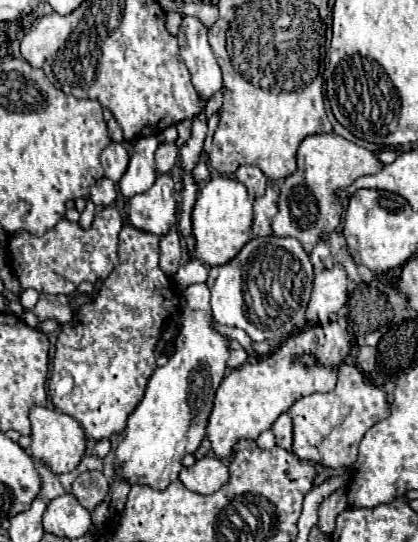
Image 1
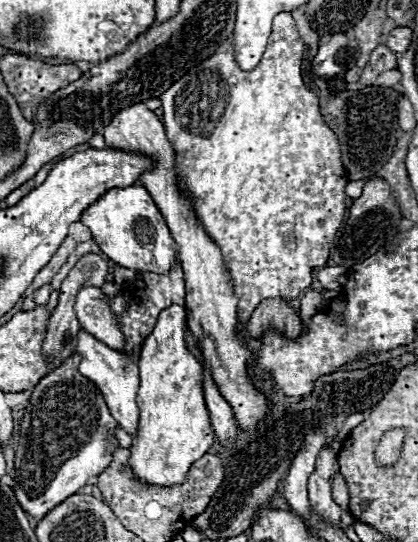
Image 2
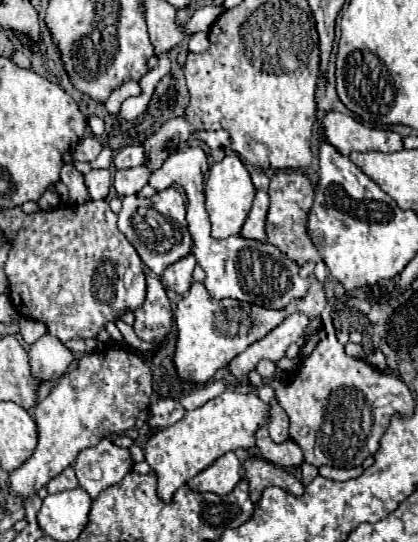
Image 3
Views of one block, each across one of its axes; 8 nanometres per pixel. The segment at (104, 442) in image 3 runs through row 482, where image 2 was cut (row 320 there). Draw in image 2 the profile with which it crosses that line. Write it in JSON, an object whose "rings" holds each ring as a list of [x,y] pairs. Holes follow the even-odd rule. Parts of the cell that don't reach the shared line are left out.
{"rings":[[[84,286],[76,294],[76,316],[80,326],[90,332],[96,340],[104,342],[112,350],[122,352],[124,336],[118,328],[118,318],[110,312],[108,298],[102,294],[100,288]]]}

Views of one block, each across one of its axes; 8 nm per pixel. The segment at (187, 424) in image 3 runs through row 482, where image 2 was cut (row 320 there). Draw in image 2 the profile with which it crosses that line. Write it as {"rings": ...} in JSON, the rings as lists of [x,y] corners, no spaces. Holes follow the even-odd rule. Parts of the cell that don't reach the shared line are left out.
{"rings":[[[184,306],[162,310],[156,328],[144,340],[138,360],[138,432],[130,446],[130,466],[138,482],[146,486],[178,486],[186,482],[190,466],[200,460],[214,442],[210,414],[202,394],[202,364],[184,344]]]}

